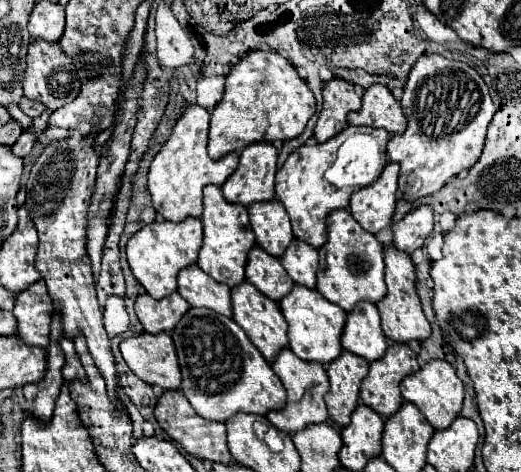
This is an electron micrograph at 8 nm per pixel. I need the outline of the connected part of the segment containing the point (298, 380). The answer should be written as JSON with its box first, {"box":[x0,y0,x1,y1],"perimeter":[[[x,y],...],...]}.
{"box":[267,349,329,435],"perimeter":[[[283,349],[275,363],[271,365],[273,371],[277,373],[277,377],[281,379],[285,391],[287,391],[287,405],[285,409],[279,411],[271,411],[267,415],[269,423],[287,433],[293,435],[299,429],[305,429],[305,425],[317,425],[317,423],[325,423],[327,421],[327,405],[325,405],[325,393],[329,391],[329,379],[325,369],[319,363],[309,363],[309,361],[299,361],[299,357],[295,357],[295,353],[291,353],[291,349]]]}

